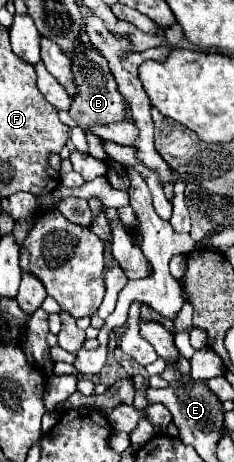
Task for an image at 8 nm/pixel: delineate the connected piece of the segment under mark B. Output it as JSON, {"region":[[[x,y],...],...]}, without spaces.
{"region":[[[84,37],[78,39],[78,51],[74,51],[72,57],[72,69],[74,69],[74,83],[78,83],[78,99],[72,99],[72,105],[68,109],[70,117],[82,127],[86,139],[88,139],[88,153],[108,161],[108,153],[104,151],[104,139],[92,133],[94,125],[110,125],[110,123],[126,123],[130,121],[128,117],[128,103],[122,99],[122,93],[118,93],[116,79],[106,63],[106,57],[92,47]]]}

